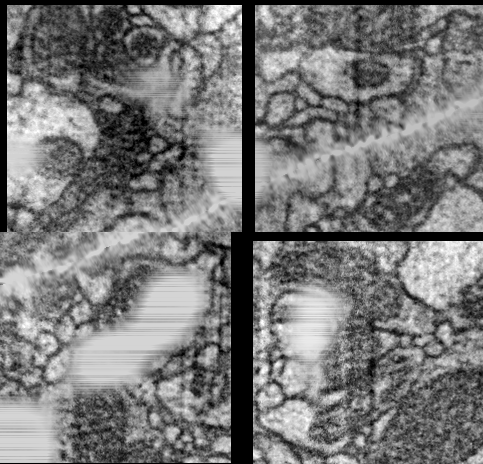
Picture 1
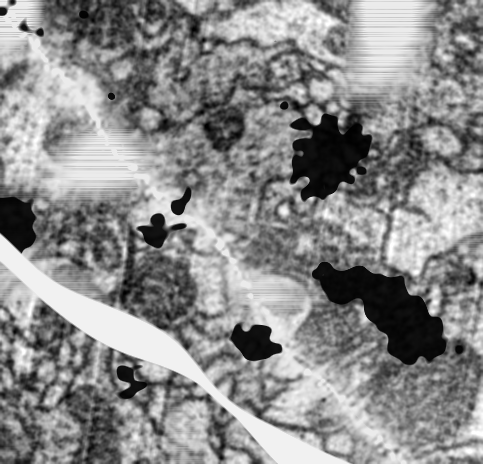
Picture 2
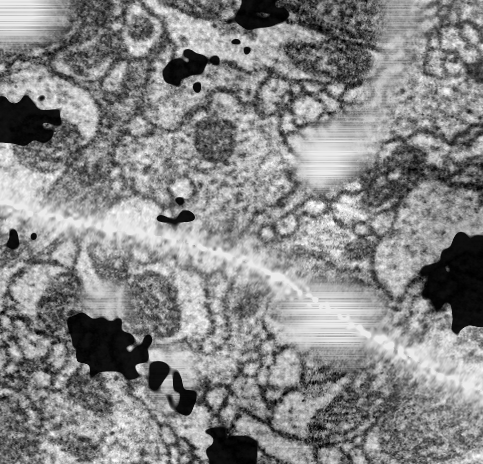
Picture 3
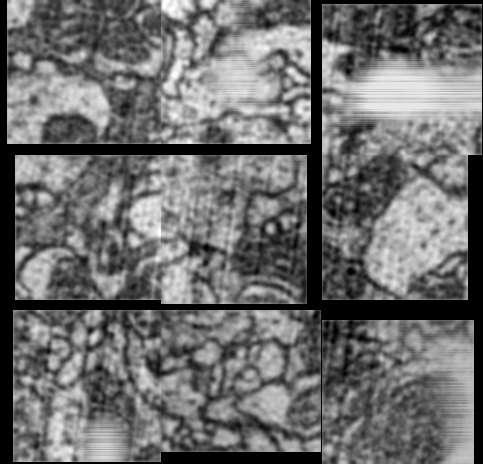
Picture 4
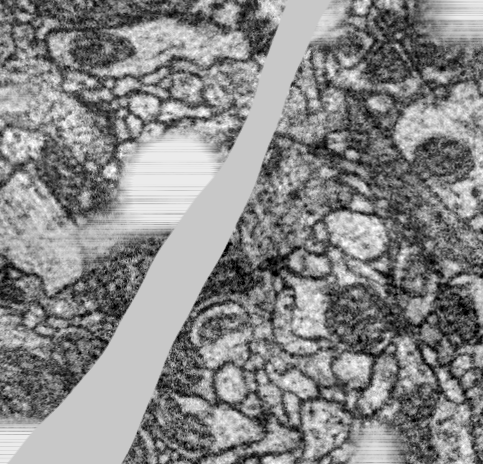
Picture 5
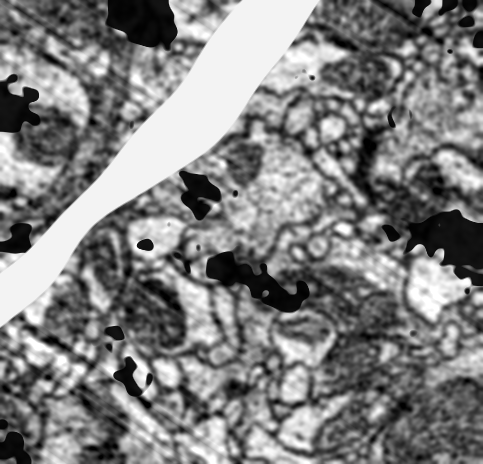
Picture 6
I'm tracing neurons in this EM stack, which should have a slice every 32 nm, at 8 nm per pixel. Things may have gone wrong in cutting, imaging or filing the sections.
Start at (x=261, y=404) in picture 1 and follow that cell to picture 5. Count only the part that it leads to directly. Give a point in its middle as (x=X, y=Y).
(x=249, y=406)

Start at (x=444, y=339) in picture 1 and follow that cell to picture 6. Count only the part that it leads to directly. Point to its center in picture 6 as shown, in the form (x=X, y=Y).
(x=447, y=344)

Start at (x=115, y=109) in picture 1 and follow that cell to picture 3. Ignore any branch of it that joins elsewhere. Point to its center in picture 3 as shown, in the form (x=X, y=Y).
(x=112, y=83)

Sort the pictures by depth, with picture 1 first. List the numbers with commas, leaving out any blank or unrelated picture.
1, 4, 5, 2, 6, 3

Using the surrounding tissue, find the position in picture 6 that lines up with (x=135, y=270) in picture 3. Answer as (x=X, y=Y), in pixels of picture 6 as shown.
(x=136, y=277)

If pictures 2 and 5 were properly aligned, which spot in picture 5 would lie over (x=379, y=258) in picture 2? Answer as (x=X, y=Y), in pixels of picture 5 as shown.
(x=87, y=270)

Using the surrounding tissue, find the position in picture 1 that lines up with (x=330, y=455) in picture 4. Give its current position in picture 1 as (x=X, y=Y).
(x=362, y=448)

